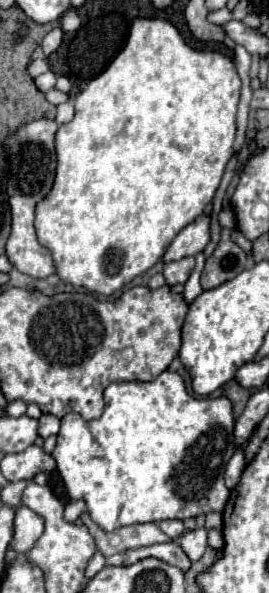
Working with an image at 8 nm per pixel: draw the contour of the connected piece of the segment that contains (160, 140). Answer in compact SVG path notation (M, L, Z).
M136 18L132 22L126 46L118 52L112 64L98 78L89 80L85 88L76 96L74 120L58 128L56 132L56 156L58 156L56 180L54 180L50 194L36 208L34 226L36 226L38 240L46 248L52 250L56 272L64 282L74 284L74 286L84 286L98 294L110 296L116 290L120 290L124 284L134 280L136 276L150 270L164 256L164 252L168 250L176 234L204 212L204 208L212 202L214 192L224 174L226 162L232 156L232 146L236 138L236 112L238 112L238 100L240 100L240 86L242 84L236 72L234 58L218 50L194 50L180 36L178 28L164 18Z

